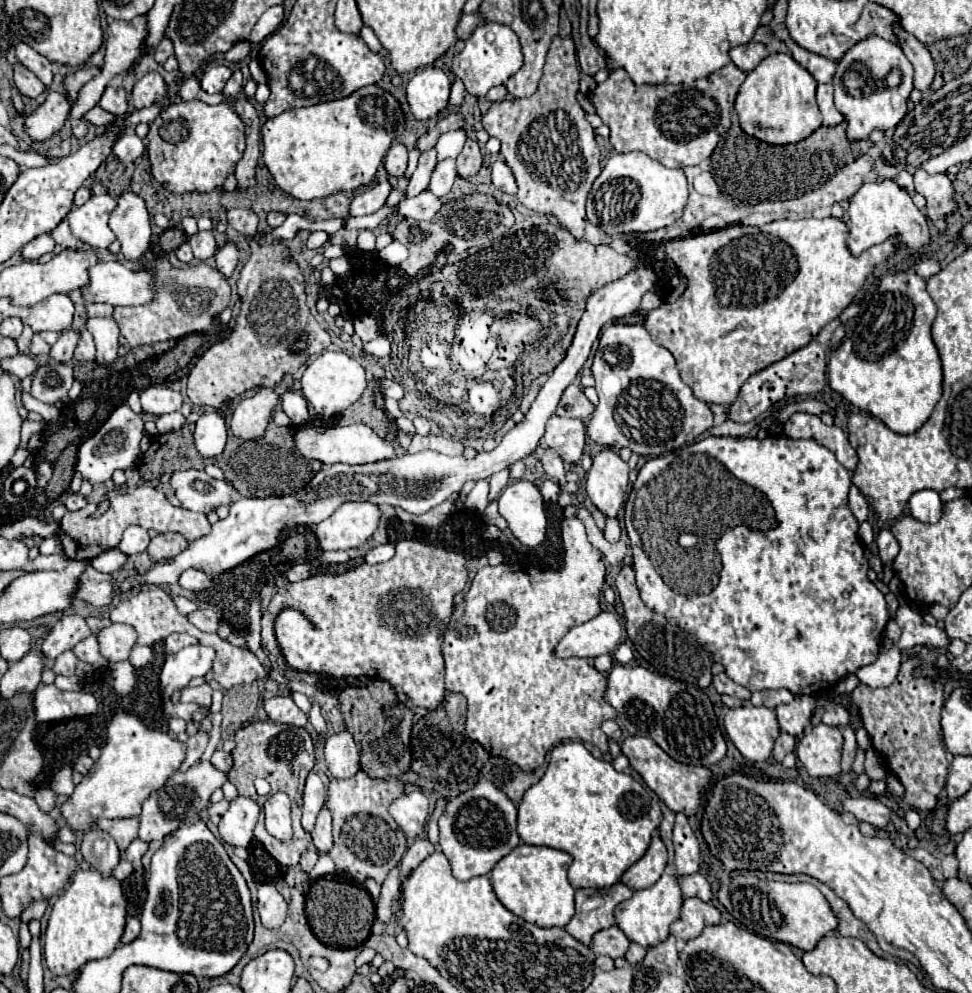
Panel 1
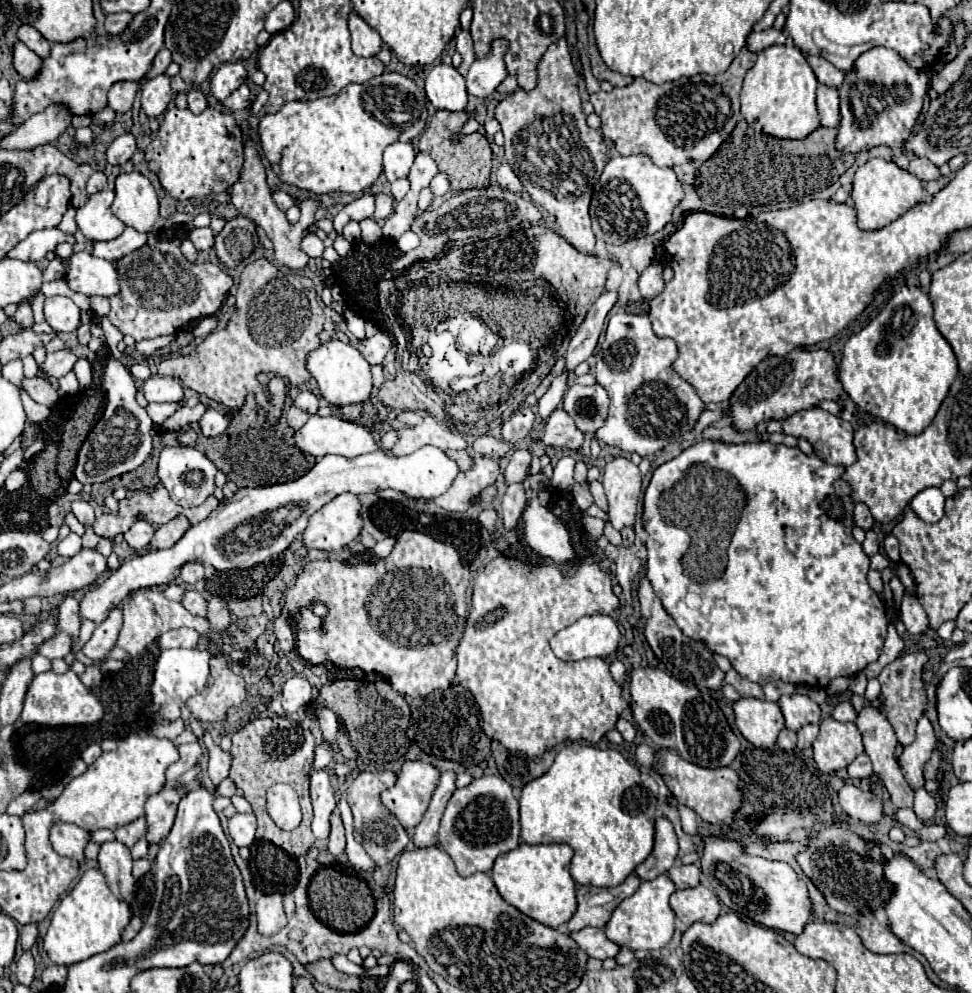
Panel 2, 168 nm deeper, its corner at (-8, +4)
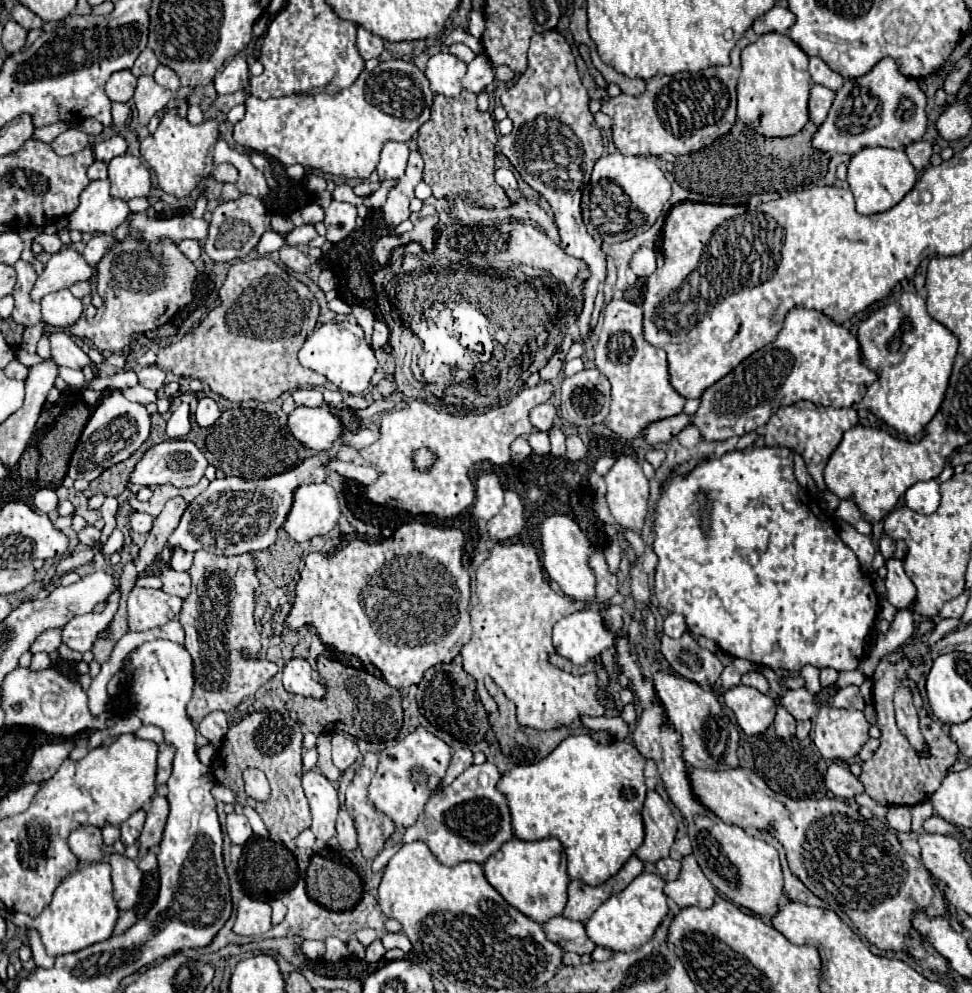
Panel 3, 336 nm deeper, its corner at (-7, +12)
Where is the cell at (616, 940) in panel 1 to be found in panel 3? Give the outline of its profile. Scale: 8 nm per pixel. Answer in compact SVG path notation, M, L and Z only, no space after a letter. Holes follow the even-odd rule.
M557 916L543 924L543 928L547 930L547 938L559 942L559 946L563 946L563 950L567 952L591 954L595 950L595 942L591 942L591 938L587 936L583 922L573 922L563 916Z

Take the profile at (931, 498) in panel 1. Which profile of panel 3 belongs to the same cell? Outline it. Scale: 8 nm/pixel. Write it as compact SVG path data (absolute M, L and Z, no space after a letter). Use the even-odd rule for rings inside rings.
M917 482L905 492L905 504L919 514L933 514L939 508L939 482Z

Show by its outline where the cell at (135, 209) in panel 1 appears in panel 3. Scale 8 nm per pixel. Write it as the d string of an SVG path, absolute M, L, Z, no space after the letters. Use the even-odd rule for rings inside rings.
M131 154L117 156L109 162L109 182L111 194L121 200L149 196L151 174L143 162Z

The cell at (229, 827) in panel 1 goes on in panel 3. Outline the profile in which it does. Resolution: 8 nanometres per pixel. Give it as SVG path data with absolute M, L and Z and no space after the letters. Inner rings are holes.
M227 814L227 826L225 826L229 838L231 838L231 844L245 844L247 838L253 834L251 830L251 824L247 820L245 814Z

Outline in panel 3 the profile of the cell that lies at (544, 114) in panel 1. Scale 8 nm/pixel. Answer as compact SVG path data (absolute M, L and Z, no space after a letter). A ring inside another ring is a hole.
M557 30L535 34L531 38L527 70L501 96L507 118L513 122L513 132L499 138L503 156L507 156L521 178L549 202L561 234L563 250L581 258L591 268L591 278L583 288L583 312L577 320L583 342L587 342L597 286L605 280L605 252L591 238L581 216L581 194L589 184L595 162L605 150L601 130L587 108L587 100L587 90L581 84L571 46L565 38Z

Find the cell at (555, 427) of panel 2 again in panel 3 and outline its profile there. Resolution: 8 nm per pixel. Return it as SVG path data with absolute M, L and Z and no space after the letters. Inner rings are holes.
M547 402L547 404L539 404L537 408L531 410L531 424L537 428L537 430L543 430L543 432L549 432L555 424L555 418L557 418L557 408Z

